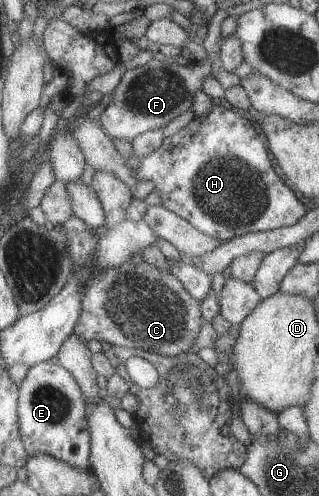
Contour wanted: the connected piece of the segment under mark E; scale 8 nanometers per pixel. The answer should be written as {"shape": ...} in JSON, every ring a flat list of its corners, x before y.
{"shape":[[43,361,29,369,25,382,20,386,19,414,22,437,30,456,47,453,65,461,72,467,91,470,92,436,87,420,87,400,78,380,60,363]]}

